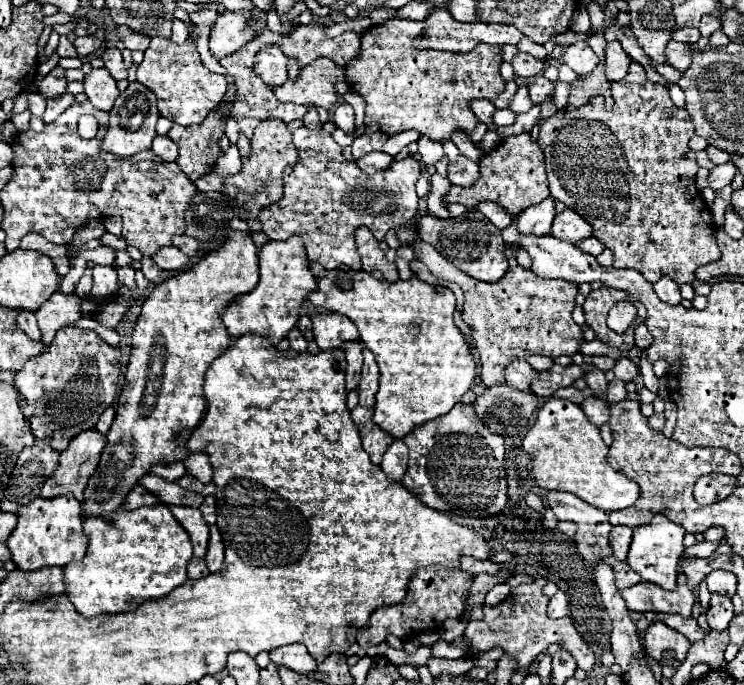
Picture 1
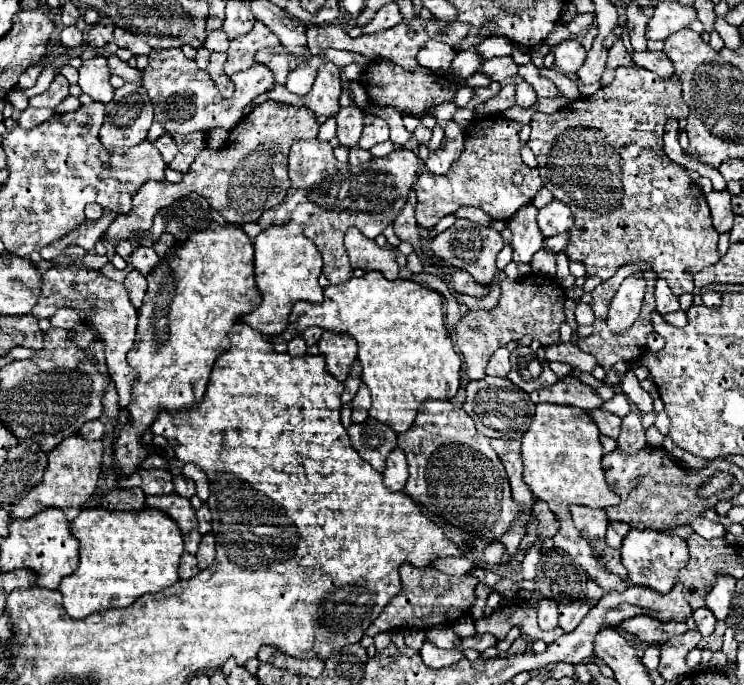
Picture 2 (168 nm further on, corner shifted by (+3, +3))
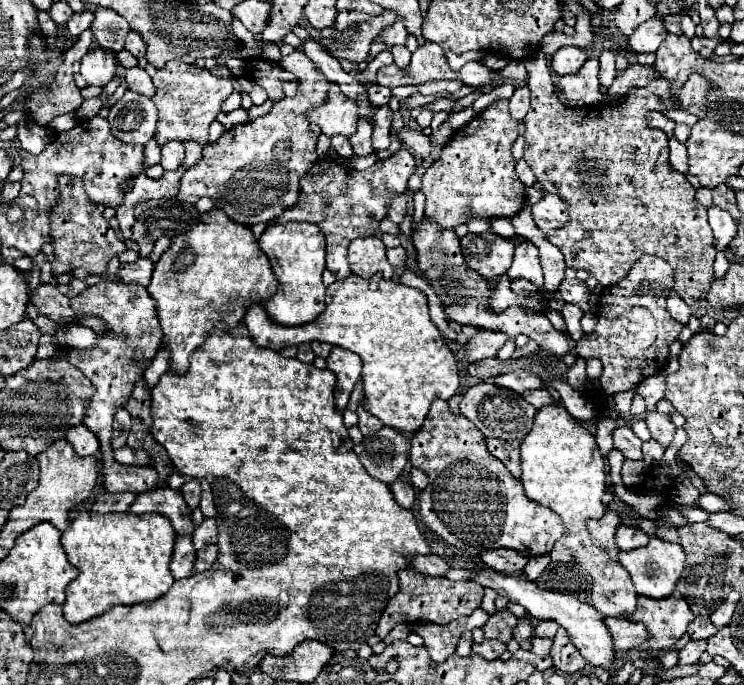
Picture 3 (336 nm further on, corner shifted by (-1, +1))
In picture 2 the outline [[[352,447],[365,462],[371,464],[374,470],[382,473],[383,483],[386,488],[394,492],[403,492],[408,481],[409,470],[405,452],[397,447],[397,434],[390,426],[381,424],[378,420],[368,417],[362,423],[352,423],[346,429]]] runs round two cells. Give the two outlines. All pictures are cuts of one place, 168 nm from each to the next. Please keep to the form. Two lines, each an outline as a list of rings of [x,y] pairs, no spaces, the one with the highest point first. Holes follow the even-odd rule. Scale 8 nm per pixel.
[[[372,417],[362,423],[350,424],[346,432],[352,447],[363,460],[383,473],[388,453],[397,448],[396,432]]]
[[[397,447],[388,453],[382,475],[386,488],[394,492],[403,492],[408,481],[409,470],[405,452],[401,448]]]

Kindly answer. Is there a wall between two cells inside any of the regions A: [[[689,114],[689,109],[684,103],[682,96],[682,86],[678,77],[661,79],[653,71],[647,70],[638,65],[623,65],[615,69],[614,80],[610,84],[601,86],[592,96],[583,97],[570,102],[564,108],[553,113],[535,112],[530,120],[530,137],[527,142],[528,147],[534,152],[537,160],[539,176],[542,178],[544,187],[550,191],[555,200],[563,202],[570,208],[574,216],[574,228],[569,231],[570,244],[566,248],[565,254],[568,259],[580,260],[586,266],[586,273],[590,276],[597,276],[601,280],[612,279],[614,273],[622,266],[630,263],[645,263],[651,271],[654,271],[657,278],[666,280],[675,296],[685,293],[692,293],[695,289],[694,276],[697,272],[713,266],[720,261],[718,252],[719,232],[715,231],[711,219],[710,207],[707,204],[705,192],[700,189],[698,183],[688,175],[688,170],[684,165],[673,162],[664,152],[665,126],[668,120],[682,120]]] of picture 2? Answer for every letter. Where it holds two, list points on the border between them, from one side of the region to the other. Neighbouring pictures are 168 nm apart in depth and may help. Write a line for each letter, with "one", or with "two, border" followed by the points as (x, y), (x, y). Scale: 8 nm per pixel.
A: one

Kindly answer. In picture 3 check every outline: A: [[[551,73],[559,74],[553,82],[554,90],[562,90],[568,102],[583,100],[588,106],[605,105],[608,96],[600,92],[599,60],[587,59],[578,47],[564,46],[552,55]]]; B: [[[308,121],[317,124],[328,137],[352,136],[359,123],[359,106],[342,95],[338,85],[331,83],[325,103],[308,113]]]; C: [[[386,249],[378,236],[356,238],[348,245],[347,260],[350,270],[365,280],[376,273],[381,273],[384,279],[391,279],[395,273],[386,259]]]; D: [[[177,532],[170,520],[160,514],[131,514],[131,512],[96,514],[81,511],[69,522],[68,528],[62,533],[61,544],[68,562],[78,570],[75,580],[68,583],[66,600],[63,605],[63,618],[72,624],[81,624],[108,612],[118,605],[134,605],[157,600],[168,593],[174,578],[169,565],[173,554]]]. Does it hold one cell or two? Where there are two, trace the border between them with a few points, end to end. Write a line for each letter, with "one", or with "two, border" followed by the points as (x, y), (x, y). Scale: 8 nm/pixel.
A: two, border (586, 58), (578, 71), (560, 76)
B: one
C: one
D: one

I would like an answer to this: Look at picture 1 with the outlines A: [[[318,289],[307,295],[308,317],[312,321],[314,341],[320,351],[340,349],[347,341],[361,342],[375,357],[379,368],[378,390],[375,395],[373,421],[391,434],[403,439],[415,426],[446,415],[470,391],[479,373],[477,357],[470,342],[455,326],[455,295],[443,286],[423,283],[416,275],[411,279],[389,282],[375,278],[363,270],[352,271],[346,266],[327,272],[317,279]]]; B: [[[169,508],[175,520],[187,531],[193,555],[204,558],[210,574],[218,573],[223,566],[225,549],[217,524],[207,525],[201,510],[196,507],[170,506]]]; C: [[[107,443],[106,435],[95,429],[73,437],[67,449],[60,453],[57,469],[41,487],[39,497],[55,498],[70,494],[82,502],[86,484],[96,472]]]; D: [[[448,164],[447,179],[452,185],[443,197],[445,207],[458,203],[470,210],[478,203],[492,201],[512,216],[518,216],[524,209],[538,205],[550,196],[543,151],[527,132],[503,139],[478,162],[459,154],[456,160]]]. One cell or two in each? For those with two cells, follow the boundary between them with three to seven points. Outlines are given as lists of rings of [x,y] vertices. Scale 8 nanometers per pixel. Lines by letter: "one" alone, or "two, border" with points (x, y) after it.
A: two, border (311, 312), (336, 312), (342, 314), (356, 327), (360, 341)
B: two, border (210, 526), (207, 542), (204, 557)
C: one
D: two, border (478, 162), (479, 177), (475, 182), (470, 186), (452, 184)

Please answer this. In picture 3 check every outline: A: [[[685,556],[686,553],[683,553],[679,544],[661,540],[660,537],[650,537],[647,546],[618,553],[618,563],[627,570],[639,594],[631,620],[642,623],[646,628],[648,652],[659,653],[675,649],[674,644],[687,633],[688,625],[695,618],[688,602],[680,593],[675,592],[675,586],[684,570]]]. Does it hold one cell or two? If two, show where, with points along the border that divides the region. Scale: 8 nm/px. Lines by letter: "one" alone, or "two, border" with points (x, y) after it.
A: two, border (674, 592), (659, 599), (639, 595)

